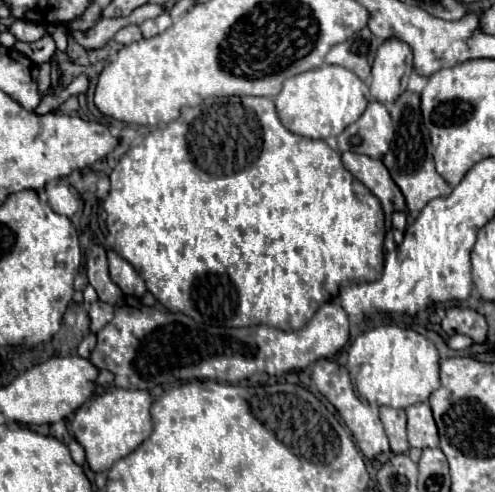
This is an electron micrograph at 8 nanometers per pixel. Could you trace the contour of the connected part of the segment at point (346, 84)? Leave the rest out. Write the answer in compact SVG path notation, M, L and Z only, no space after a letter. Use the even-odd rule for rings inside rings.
M323 64L317 70L309 70L291 76L283 82L281 92L275 98L279 120L287 130L305 138L335 138L351 122L363 114L369 102L369 86L359 80L351 70L337 64Z

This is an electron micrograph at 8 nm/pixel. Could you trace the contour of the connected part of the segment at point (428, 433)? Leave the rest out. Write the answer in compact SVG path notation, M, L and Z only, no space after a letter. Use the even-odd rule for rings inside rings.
M421 402L421 404L409 406L405 412L407 412L409 444L415 448L437 448L439 436L437 436L437 426L429 404Z

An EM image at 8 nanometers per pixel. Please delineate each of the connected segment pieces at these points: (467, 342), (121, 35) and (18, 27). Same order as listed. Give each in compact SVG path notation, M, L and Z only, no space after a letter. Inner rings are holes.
M455 334L455 336L447 338L447 346L451 350L463 350L463 348L469 348L471 344L473 344L473 340L467 338L467 336L461 336L461 334Z
M125 26L125 28L121 28L121 30L115 34L115 38L113 38L113 40L115 40L117 44L125 46L125 44L141 42L141 40L143 40L143 36L141 36L139 26Z
M15 20L11 26L9 26L9 32L21 40L21 42L37 42L39 38L43 38L47 34L45 26L41 24L33 24L33 22L27 22L27 20Z

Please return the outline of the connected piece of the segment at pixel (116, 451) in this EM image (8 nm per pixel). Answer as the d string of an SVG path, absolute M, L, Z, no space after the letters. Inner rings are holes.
M109 388L107 392L87 400L69 422L73 438L83 446L87 464L93 472L107 472L119 458L131 454L147 434L151 434L151 396L145 390Z

